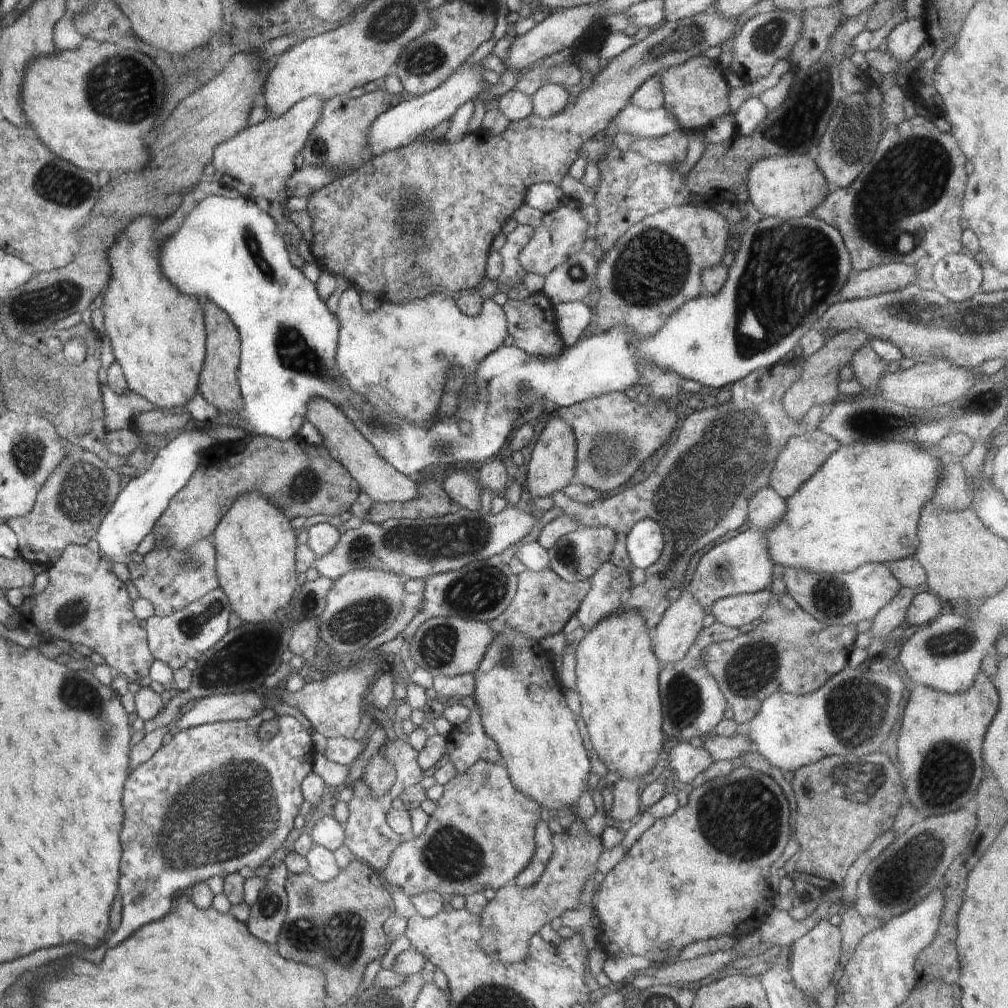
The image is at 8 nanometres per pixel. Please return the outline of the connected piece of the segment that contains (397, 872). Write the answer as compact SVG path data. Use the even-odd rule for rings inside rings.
M478 760L472 768L444 785L444 794L437 800L436 809L429 815L429 821L420 836L410 836L396 846L392 852L391 862L380 875L393 887L398 887L406 896L420 896L424 892L437 892L445 899L454 894L483 893L487 888L498 890L504 885L515 882L516 876L528 866L534 850L536 824L540 822L541 807L528 794L518 789L503 762L486 762Z

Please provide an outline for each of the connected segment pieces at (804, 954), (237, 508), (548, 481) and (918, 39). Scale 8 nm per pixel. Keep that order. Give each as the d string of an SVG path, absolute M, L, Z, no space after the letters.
M826 918L820 920L806 935L796 939L791 944L792 964L790 964L788 972L794 980L794 984L817 1000L823 990L828 988L834 970L839 964L841 946L839 927L832 925Z
M258 494L236 498L211 534L216 552L216 572L220 588L243 622L261 624L275 617L280 609L289 609L292 594L298 588L295 550L298 532L284 516L280 506Z
M552 416L539 435L528 464L527 484L531 498L552 496L575 479L577 444L574 432L559 416Z
M908 18L892 28L886 43L889 52L903 64L914 58L927 39L929 34L923 18Z

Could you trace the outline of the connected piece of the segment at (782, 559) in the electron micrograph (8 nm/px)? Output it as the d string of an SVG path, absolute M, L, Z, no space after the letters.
M880 440L869 443L856 443L850 446L840 445L839 449L832 453L832 456L821 466L821 468L808 478L804 485L800 486L799 490L786 498L786 514L784 518L774 524L770 530L762 531L766 536L766 544L768 544L768 554L772 564L780 565L783 568L796 568L796 570L814 570L814 572L839 572L849 573L857 568L860 568L866 563L883 563L888 564L896 560L906 557L914 557L918 550L918 518L922 508L925 508L930 503L930 498L938 486L940 480L940 472L942 470L942 462L938 458L936 451L924 450L912 442L904 442L904 440Z

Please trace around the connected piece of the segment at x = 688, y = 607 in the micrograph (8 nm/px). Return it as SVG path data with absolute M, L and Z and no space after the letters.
M687 587L664 611L651 635L653 650L664 666L683 658L702 630L704 608Z

